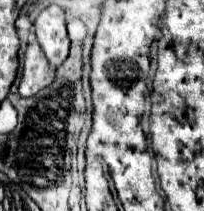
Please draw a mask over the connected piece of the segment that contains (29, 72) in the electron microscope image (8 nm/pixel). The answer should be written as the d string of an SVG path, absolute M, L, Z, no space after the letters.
M31 42L23 56L23 74L19 84L19 94L23 98L35 96L39 90L49 86L55 78L55 70L51 70L41 46L37 42Z

